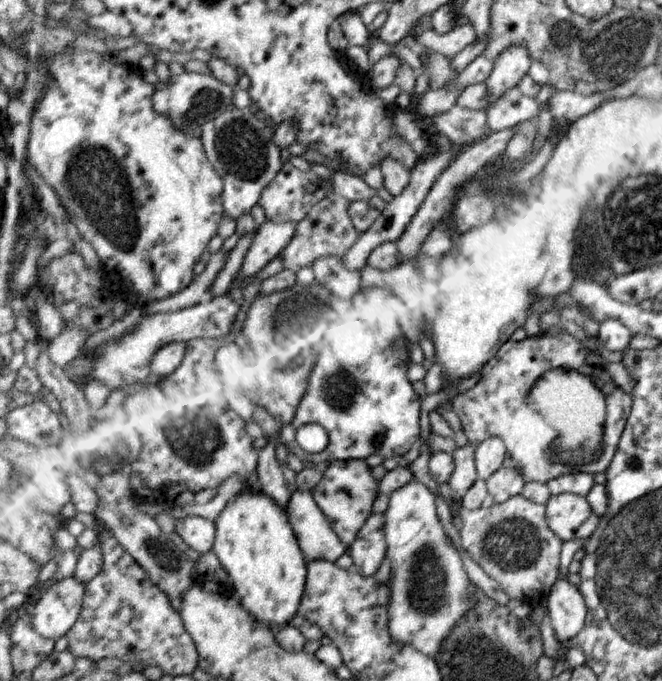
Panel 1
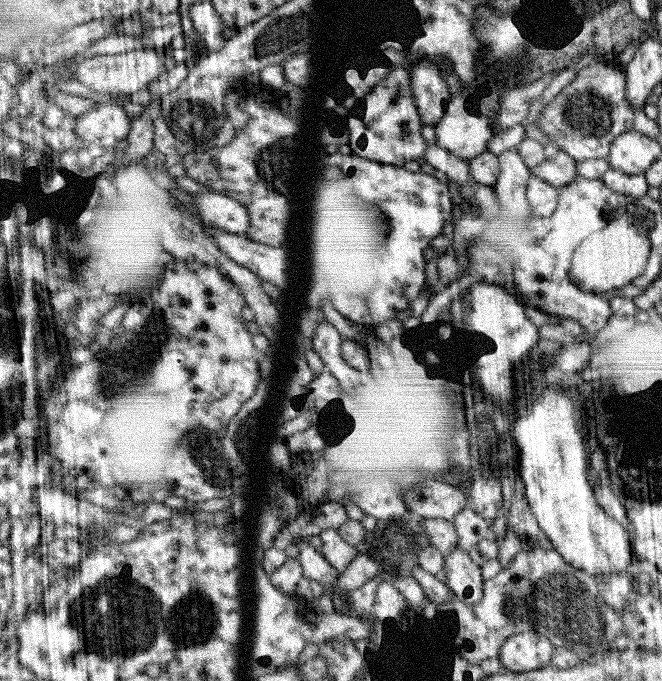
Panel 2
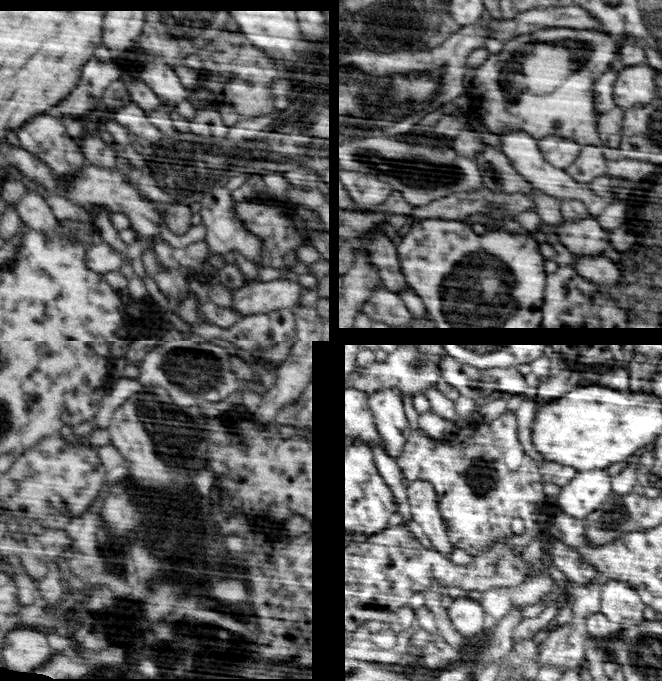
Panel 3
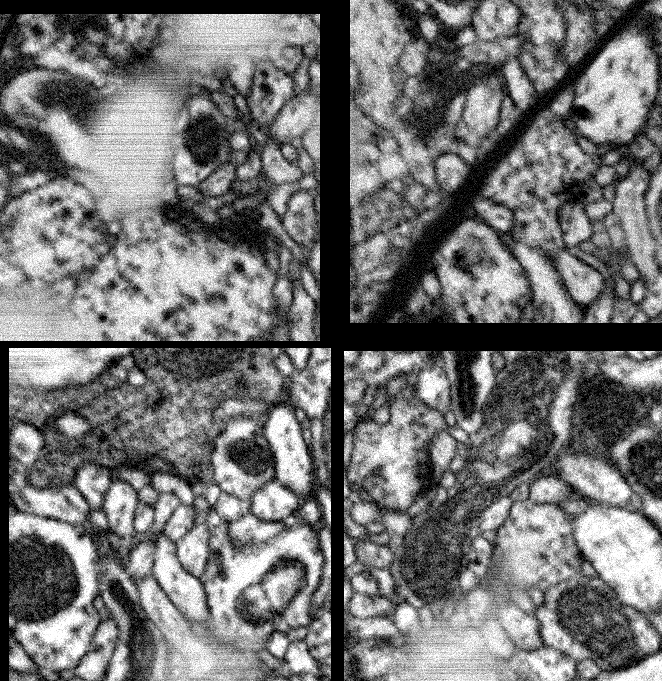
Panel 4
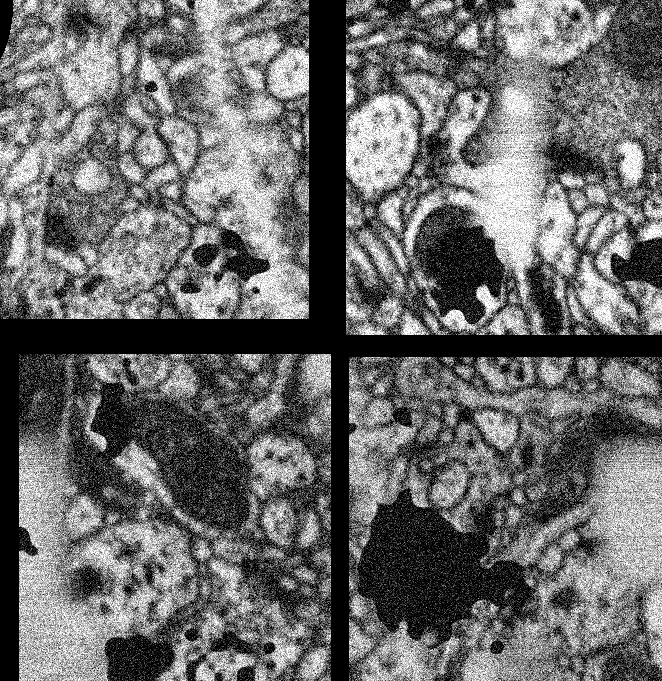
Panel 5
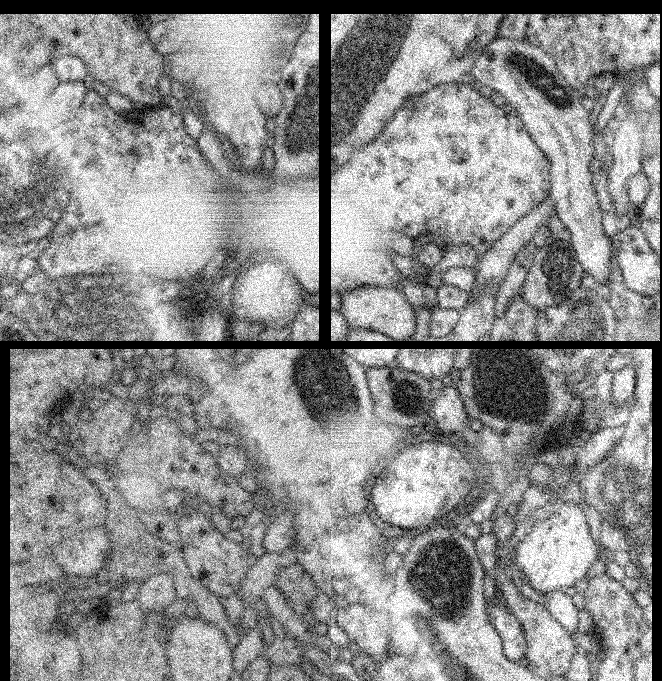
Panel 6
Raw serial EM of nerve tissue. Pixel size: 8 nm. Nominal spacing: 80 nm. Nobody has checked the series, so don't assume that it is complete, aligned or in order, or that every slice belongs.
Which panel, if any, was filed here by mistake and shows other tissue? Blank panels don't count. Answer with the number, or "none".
6

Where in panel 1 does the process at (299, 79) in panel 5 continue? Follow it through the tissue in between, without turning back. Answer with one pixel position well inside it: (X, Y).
(199, 532)

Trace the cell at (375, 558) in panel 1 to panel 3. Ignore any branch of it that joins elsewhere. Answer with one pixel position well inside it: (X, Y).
(599, 269)

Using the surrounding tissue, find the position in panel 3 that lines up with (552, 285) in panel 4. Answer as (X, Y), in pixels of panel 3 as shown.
(370, 425)

